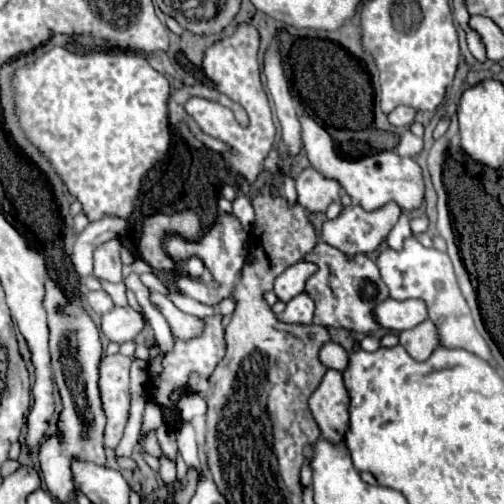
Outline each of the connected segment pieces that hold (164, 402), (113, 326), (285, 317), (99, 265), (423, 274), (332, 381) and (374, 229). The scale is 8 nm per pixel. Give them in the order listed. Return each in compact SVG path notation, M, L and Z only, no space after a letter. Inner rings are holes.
M208 316L208 318L202 318L204 322L204 330L200 336L194 336L190 340L180 340L180 338L174 338L174 348L170 352L164 354L162 358L162 368L164 368L164 388L158 388L154 386L156 378L152 376L148 380L148 398L162 406L162 408L170 408L176 412L176 406L178 406L178 400L184 396L184 392L190 388L188 386L188 380L190 380L190 374L196 372L202 380L208 380L210 374L214 372L214 368L218 366L218 362L224 358L226 354L226 340L224 340L224 326L222 326L222 316Z
M130 306L114 308L100 316L100 330L110 342L128 342L134 340L138 332L142 332L144 318Z
M302 292L300 296L292 298L286 304L286 310L278 316L278 320L286 322L286 324L310 324L312 316L314 316L314 304Z
M108 240L96 248L94 276L106 282L122 282L122 262L120 262L120 242L118 240Z
M414 238L404 240L404 248L400 252L386 248L376 258L376 266L380 270L382 282L388 286L388 294L394 300L424 300L428 318L438 328L438 340L444 348L464 348L468 352L474 352L476 356L484 358L486 362L492 362L492 354L480 332L476 332L476 326L470 316L470 308L456 284L456 276L452 270L452 262L446 252L440 252L436 248L426 248Z
M328 370L310 396L310 410L326 440L342 440L348 430L348 392L340 370Z
M388 202L382 208L376 208L372 212L366 212L360 206L348 206L348 208L344 208L340 212L338 218L324 222L320 238L326 244L330 244L330 246L334 246L334 248L338 248L342 252L348 252L348 254L368 254L368 252L374 252L378 248L378 244L386 240L388 232L398 222L400 212L402 212L402 208L396 202Z

